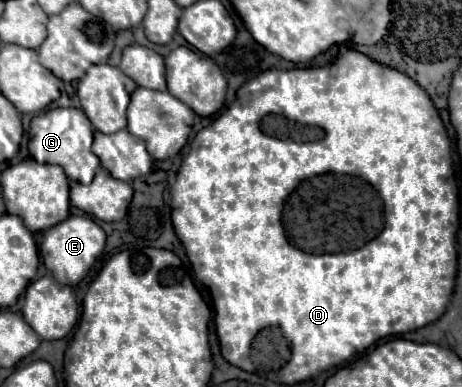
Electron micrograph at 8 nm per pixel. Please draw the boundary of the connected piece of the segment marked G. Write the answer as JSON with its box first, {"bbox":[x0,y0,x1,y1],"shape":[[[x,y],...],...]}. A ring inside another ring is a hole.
{"bbox":[29,109,99,185],"shape":[[[49,109],[45,113],[39,113],[31,121],[29,129],[29,153],[37,163],[51,163],[63,167],[65,175],[73,181],[79,181],[83,185],[91,183],[95,171],[99,169],[99,157],[91,151],[93,143],[93,127],[87,115],[81,109]]]}

